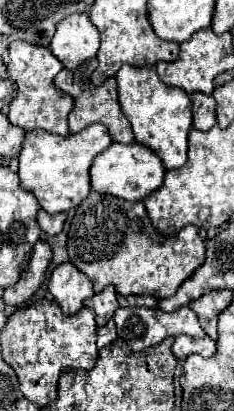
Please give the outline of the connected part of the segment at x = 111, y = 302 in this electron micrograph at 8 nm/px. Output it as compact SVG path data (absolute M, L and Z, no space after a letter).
M111 285L105 287L101 293L97 293L97 295L89 297L89 299L85 299L85 307L89 307L89 309L95 311L95 315L97 315L97 317L95 317L95 319L97 319L97 327L103 327L103 325L113 317L115 309L119 307L115 289L113 289Z

